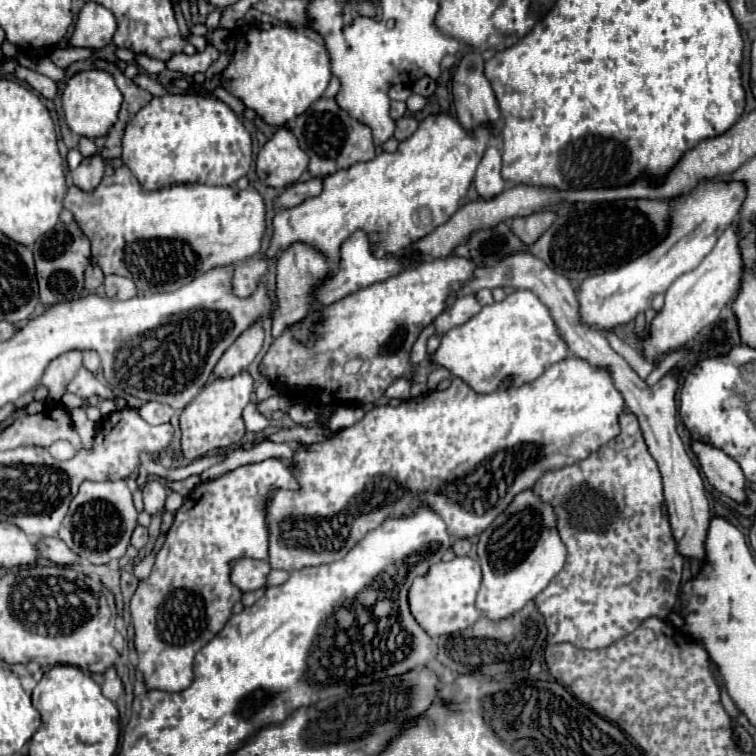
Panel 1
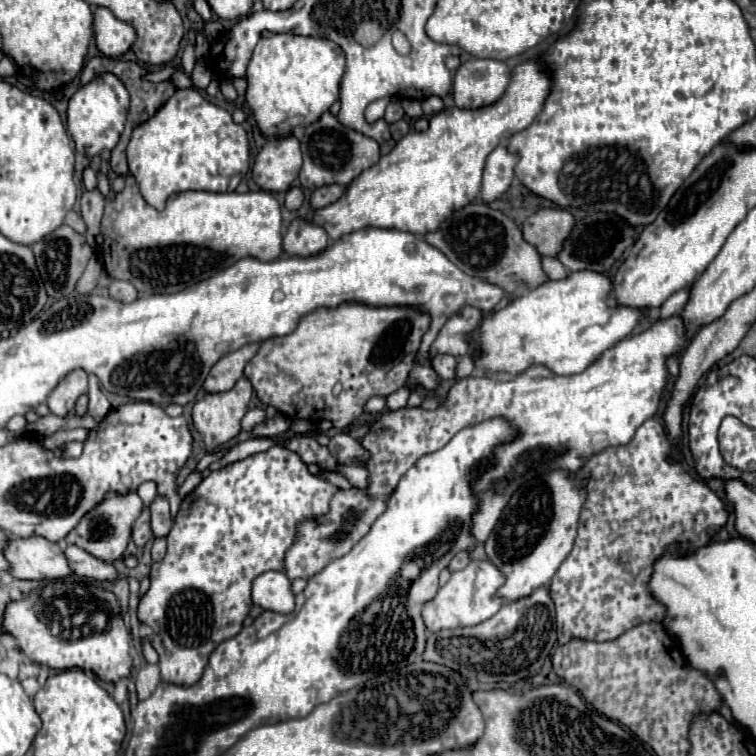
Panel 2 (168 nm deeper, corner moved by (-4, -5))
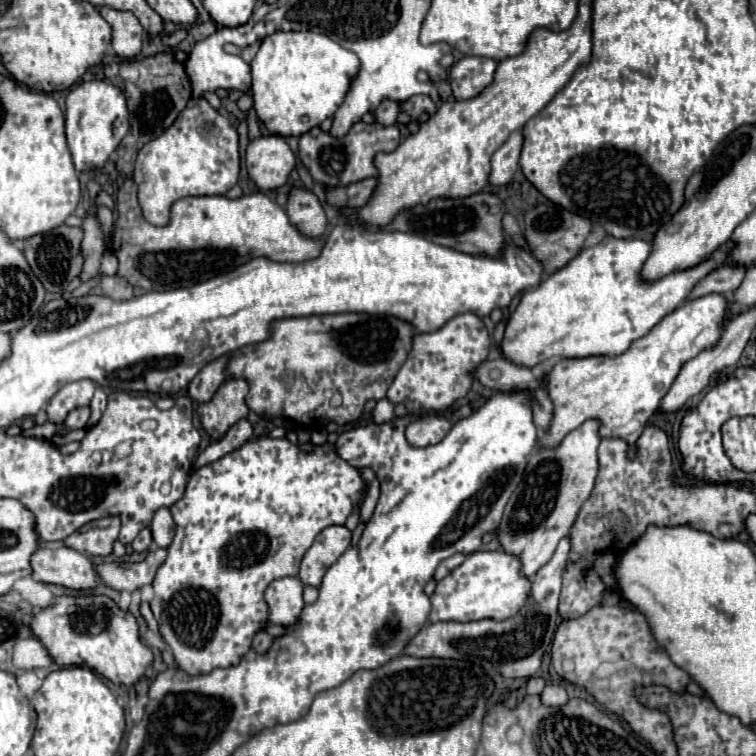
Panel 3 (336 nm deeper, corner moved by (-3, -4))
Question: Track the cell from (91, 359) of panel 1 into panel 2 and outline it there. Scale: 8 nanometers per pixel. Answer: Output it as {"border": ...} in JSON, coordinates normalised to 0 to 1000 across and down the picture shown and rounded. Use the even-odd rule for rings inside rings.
{"border":[[[126,496],[118,499],[118,549],[126,557],[134,557],[144,546],[144,528],[131,515],[131,501]]]}

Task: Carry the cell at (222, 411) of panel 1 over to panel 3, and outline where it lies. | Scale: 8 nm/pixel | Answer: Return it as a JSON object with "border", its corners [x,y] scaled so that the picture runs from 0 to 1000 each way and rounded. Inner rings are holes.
{"border":[[[302,500],[280,529],[262,537],[267,566],[280,582],[291,582],[307,561],[328,550],[328,508],[320,500]]]}

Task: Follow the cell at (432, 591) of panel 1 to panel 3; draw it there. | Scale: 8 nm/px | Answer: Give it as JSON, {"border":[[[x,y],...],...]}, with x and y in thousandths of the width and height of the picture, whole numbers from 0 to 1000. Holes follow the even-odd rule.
{"border":[[[624,730],[616,741],[579,770],[571,794],[569,823],[624,823],[638,817],[667,820],[680,815],[698,794],[701,767],[688,762],[688,743],[669,730]]]}

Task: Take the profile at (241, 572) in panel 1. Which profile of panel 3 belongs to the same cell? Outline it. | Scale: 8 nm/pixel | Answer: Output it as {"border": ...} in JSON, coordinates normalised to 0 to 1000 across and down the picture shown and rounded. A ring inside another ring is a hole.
{"border":[[[378,762],[357,770],[354,780],[349,783],[349,794],[354,799],[354,820],[360,825],[384,828],[392,823],[397,807],[402,804],[399,778],[402,772],[392,762]]]}

